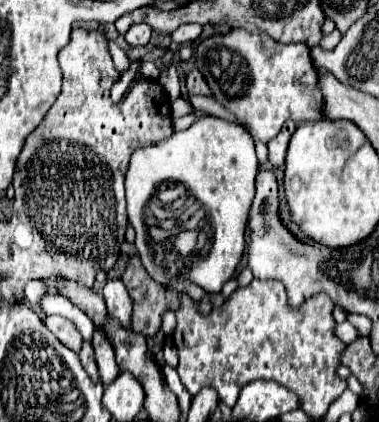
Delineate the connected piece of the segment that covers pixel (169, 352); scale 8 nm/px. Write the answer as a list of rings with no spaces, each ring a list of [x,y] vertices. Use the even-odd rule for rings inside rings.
[[[168,340],[166,344],[164,344],[164,362],[168,364],[168,366],[178,366],[178,350],[176,350],[176,346]]]

